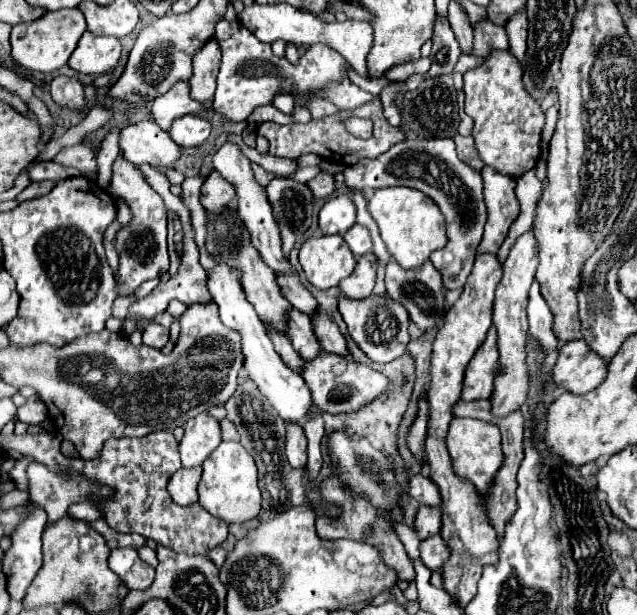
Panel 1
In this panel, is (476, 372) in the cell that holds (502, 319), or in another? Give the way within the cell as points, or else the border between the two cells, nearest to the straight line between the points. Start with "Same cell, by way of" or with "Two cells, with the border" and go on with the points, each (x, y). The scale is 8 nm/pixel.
Two cells, with the border (491, 399), (495, 388), (495, 379), (498, 375), (498, 366), (500, 365), (500, 351), (497, 347), (497, 328), (493, 325)

